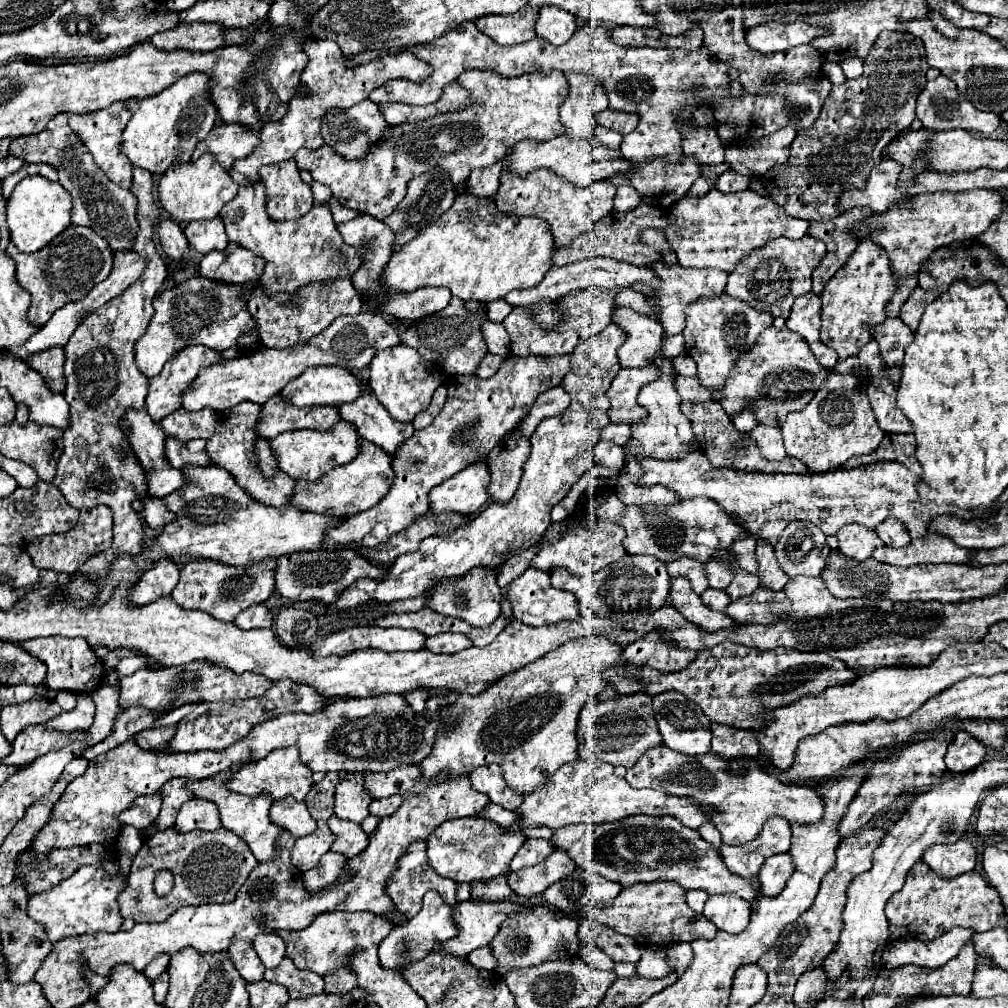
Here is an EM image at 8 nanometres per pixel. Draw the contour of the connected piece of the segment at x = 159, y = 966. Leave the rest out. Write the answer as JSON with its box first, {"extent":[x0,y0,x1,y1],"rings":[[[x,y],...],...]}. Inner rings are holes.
{"extent":[144,956,168,980],"rings":[[[160,956],[160,958],[154,958],[148,966],[146,966],[146,970],[144,970],[144,974],[150,978],[150,980],[154,980],[158,974],[162,974],[166,968],[168,968],[168,956]]]}

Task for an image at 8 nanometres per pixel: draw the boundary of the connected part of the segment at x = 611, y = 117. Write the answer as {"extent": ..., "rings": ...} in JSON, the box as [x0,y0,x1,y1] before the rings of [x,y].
{"extent":[598,110,640,134],"rings":[[[604,110],[598,114],[598,124],[602,124],[604,128],[616,130],[620,134],[630,134],[632,130],[636,130],[640,122],[638,114],[632,112],[616,112],[616,110]]]}

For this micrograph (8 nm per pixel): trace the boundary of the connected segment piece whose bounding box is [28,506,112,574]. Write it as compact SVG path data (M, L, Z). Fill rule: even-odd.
M96 506L90 510L82 510L76 526L72 526L64 534L54 534L54 536L42 536L34 538L28 544L28 554L34 562L36 568L48 568L54 572L66 572L72 574L76 572L90 556L106 550L112 546L112 510L108 506Z

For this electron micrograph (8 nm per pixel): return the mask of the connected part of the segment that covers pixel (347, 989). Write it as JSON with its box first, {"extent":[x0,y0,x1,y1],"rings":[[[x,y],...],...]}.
{"extent":[324,968,356,996],"rings":[[[340,968],[334,974],[324,976],[324,992],[326,994],[336,994],[336,996],[344,996],[350,994],[352,988],[356,988],[356,976],[348,970],[348,968]]]}

